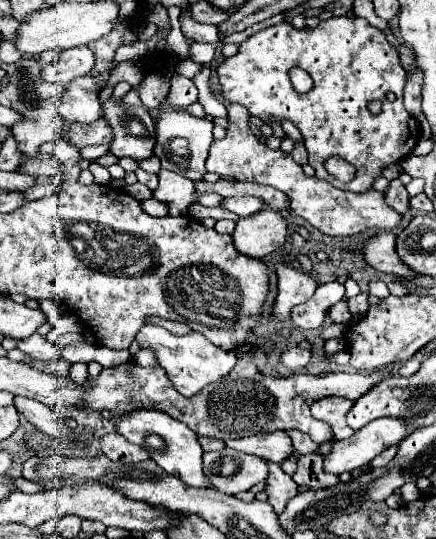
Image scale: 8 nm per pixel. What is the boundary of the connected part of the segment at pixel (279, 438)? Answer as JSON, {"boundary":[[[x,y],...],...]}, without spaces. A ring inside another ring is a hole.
{"boundary":[[[267,432],[267,434],[255,434],[247,438],[233,438],[231,442],[225,442],[227,448],[255,454],[263,460],[271,462],[283,462],[289,454],[293,454],[291,438],[285,432]]]}

